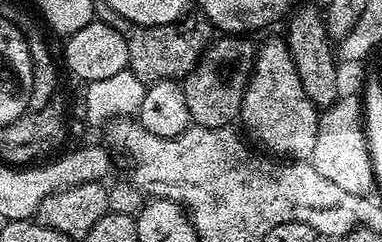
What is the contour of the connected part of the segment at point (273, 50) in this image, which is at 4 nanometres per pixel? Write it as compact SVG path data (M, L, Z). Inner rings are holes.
M287 40L268 41L257 48L256 62L252 64L252 75L244 92L239 120L244 121L245 127L265 145L263 148L269 154L293 161L308 161L311 158L314 139L318 139L320 118L306 91L302 91Z

